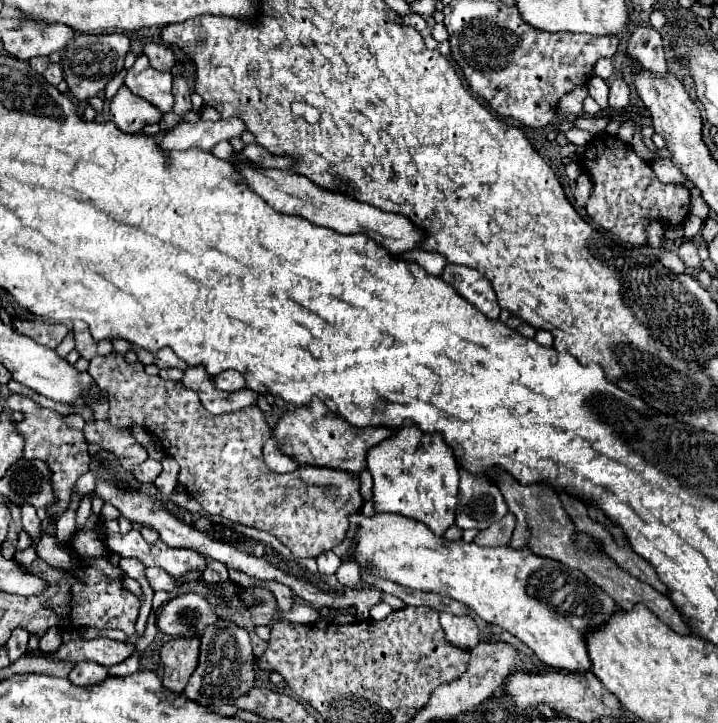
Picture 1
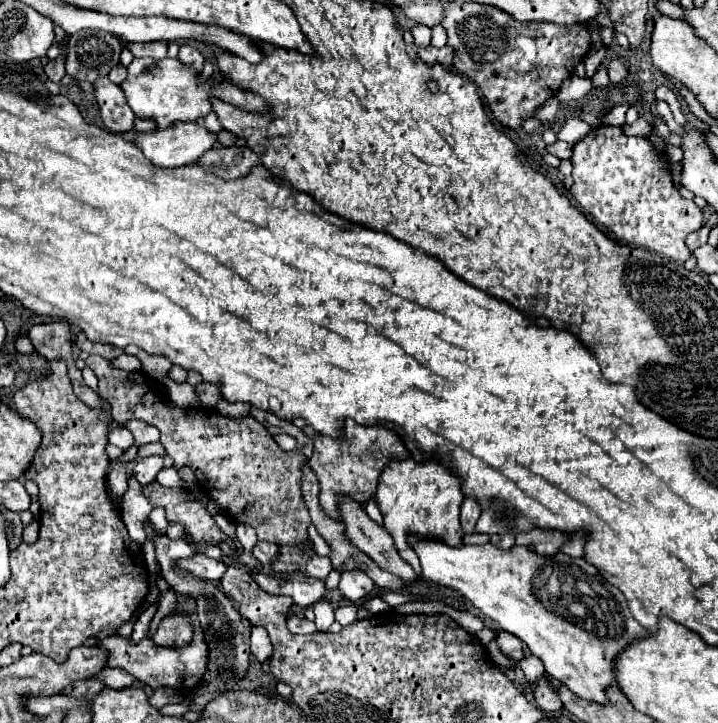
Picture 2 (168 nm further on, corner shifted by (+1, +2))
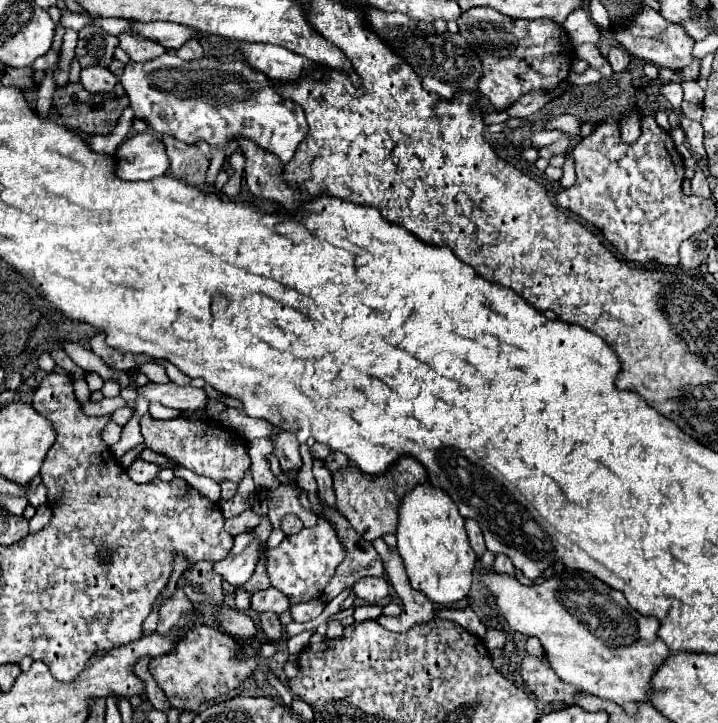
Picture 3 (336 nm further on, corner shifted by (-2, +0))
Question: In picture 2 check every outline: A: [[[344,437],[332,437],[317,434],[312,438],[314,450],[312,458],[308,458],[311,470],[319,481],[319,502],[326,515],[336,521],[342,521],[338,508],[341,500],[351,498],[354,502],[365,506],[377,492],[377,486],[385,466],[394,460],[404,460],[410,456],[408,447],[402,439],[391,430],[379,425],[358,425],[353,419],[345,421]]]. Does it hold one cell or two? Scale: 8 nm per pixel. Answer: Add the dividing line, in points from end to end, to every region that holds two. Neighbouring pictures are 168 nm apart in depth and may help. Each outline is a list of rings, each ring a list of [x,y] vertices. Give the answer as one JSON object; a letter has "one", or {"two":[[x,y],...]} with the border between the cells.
{"A":"one"}

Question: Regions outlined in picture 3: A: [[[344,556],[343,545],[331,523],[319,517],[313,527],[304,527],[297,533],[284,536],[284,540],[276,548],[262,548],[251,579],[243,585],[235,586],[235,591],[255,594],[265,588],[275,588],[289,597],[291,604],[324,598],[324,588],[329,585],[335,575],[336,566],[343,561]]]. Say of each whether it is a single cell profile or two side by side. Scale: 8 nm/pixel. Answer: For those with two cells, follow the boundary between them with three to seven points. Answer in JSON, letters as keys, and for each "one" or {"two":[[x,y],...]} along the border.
{"A":{"two":[[265,549],[264,557],[271,587]]}}

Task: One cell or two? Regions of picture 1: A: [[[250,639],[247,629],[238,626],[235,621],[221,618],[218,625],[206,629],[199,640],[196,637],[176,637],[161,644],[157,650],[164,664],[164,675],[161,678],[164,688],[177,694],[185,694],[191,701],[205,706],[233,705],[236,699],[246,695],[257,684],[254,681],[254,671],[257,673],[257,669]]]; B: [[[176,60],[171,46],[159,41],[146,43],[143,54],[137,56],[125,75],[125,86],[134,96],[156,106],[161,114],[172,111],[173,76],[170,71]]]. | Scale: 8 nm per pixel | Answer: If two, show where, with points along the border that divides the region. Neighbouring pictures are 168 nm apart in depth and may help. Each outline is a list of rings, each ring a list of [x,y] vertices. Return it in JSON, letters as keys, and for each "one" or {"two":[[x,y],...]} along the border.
{"A":{"two":[[199,640],[198,662],[187,680],[183,693]]},"B":{"two":[[142,54],[148,59],[149,64],[153,68],[169,72]]}}

